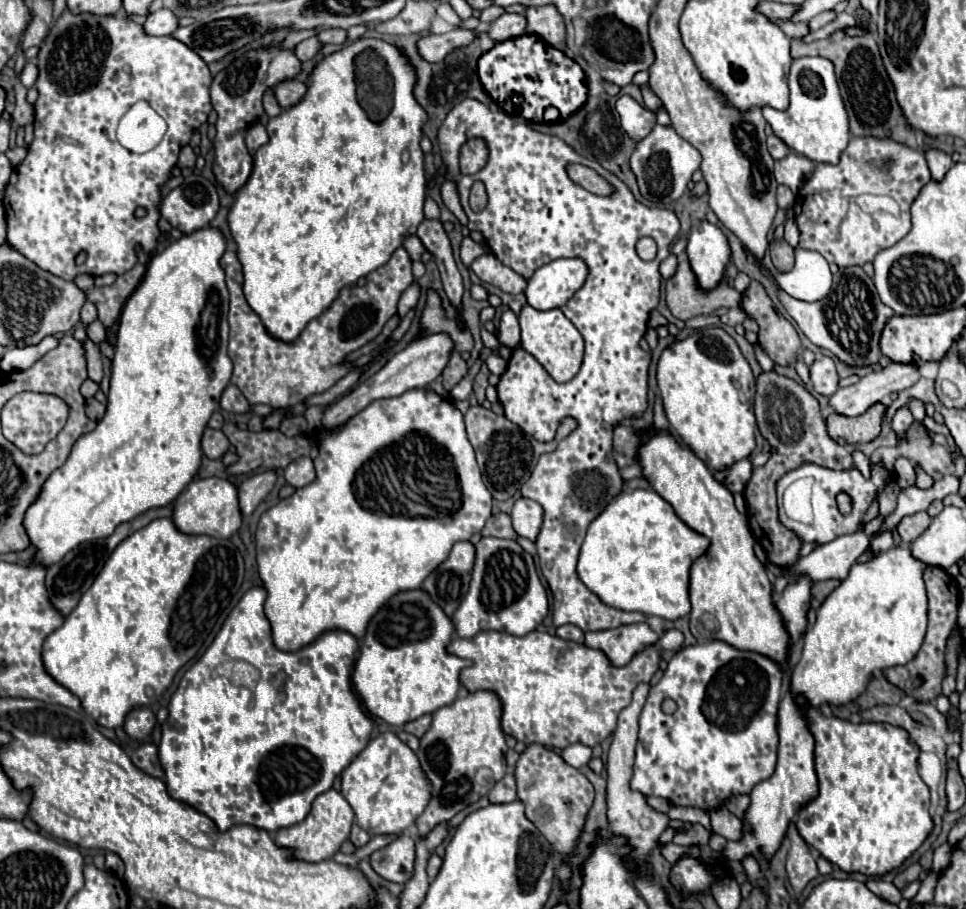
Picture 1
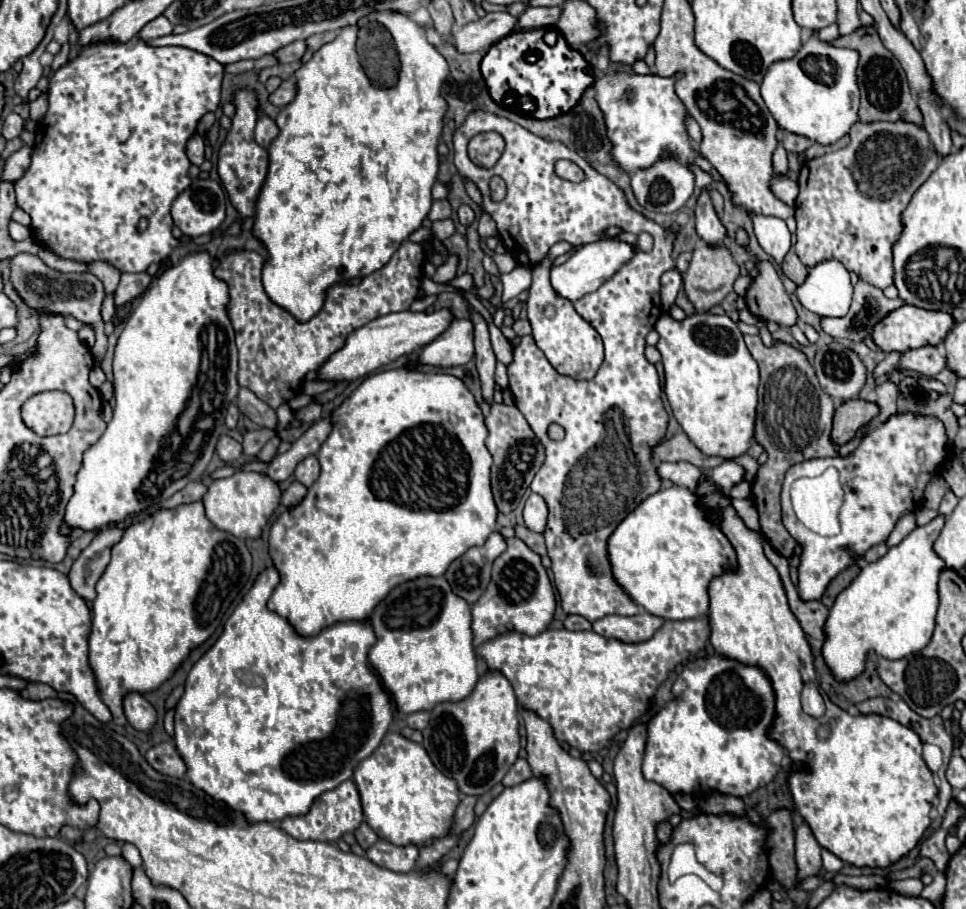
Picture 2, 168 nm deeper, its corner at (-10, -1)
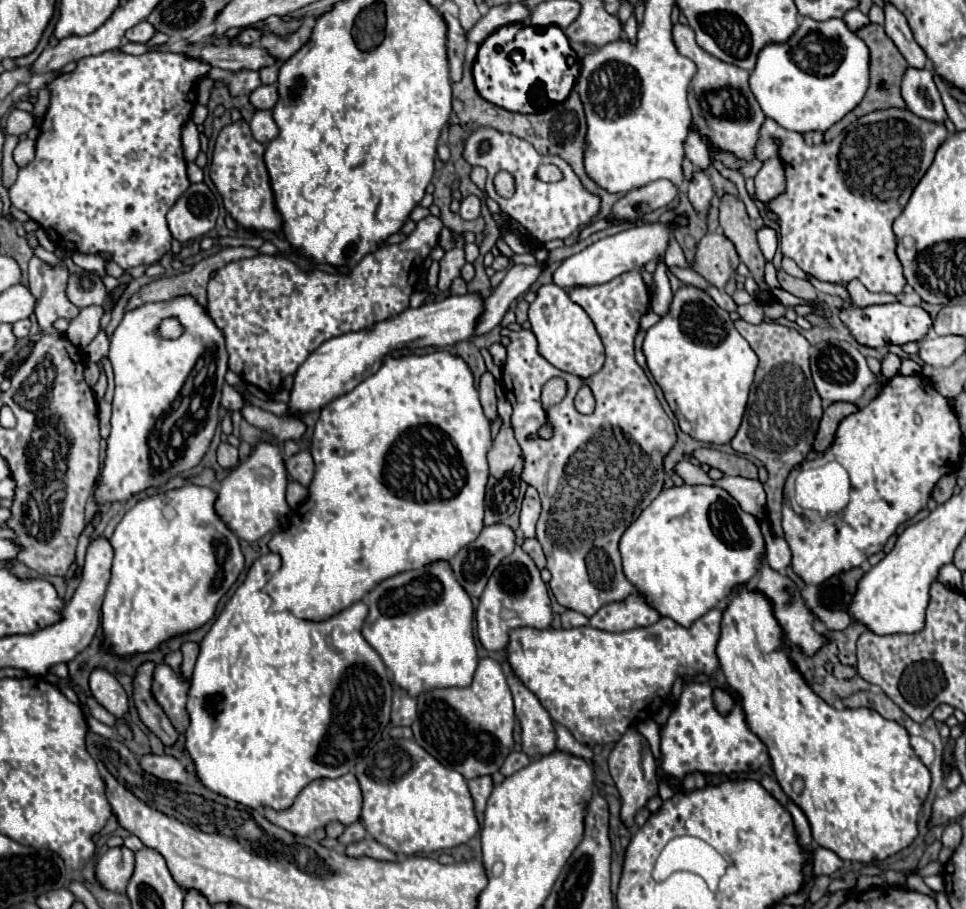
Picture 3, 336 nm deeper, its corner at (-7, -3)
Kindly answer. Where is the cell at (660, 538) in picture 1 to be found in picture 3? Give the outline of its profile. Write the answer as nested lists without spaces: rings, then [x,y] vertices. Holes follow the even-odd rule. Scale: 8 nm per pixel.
[[[673,486],[663,490],[623,532],[619,540],[619,552],[623,560],[623,572],[633,584],[637,594],[661,616],[673,618],[681,626],[691,626],[697,618],[725,600],[739,584],[747,584],[763,554],[765,542],[759,530],[759,522],[741,510],[741,506],[719,486]]]

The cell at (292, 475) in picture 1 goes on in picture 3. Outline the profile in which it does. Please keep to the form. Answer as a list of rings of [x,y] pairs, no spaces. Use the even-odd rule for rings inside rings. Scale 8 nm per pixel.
[[[301,450],[295,456],[291,456],[285,462],[285,466],[287,466],[289,476],[295,482],[299,482],[301,486],[309,486],[309,482],[313,478],[313,460],[311,460],[311,454],[307,450]]]

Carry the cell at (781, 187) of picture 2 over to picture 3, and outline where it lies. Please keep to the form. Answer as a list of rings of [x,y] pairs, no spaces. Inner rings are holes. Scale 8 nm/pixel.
[[[769,158],[763,168],[759,170],[759,174],[755,176],[755,192],[757,198],[763,204],[773,202],[777,196],[781,196],[787,188],[787,180],[785,180],[785,168],[783,162],[779,158]]]

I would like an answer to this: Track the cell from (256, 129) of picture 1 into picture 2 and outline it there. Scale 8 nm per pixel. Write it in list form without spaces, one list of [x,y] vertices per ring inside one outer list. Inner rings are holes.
[[[260,116],[256,122],[256,130],[254,130],[254,138],[262,148],[268,148],[270,142],[278,136],[278,126],[270,116]]]

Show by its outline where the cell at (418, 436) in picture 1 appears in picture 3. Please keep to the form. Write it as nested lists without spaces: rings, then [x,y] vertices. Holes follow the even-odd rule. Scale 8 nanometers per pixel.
[[[433,352],[425,356],[405,356],[405,358],[393,358],[387,356],[383,366],[377,374],[363,380],[359,386],[355,386],[351,392],[331,400],[323,410],[315,424],[313,440],[311,440],[311,456],[315,460],[315,476],[309,486],[309,498],[293,512],[289,518],[289,526],[275,532],[269,540],[271,552],[279,554],[283,564],[271,576],[267,582],[267,594],[271,596],[273,612],[291,612],[293,616],[309,622],[323,622],[337,612],[349,608],[351,604],[363,600],[365,594],[369,594],[377,584],[383,580],[407,572],[407,570],[419,570],[427,568],[435,562],[449,562],[463,546],[471,544],[479,532],[483,530],[483,508],[485,508],[485,484],[489,476],[487,468],[487,448],[491,446],[491,432],[489,432],[489,420],[481,410],[479,394],[473,386],[473,374],[469,372],[467,364],[461,358],[451,356],[449,352]]]

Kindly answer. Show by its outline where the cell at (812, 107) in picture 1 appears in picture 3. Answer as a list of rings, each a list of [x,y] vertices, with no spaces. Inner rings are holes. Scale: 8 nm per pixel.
[[[803,18],[797,32],[785,44],[769,44],[759,52],[749,84],[761,110],[787,130],[827,132],[847,116],[867,90],[867,46],[843,20],[815,22]]]

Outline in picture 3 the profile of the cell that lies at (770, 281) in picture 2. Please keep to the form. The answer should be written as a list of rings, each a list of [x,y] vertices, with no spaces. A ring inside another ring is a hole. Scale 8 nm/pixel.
[[[725,196],[719,206],[719,224],[725,232],[725,236],[733,242],[741,262],[749,268],[753,274],[759,292],[757,292],[757,302],[761,304],[771,304],[775,302],[767,282],[765,282],[765,258],[757,246],[755,238],[755,228],[751,226],[751,218],[745,212],[745,206],[739,198]]]

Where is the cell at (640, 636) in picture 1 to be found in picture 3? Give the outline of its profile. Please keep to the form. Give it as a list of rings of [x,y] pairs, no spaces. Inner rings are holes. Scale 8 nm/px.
[[[631,594],[619,604],[603,606],[595,616],[589,618],[589,624],[603,632],[625,632],[633,628],[645,628],[659,620],[661,616],[647,606],[639,594]]]

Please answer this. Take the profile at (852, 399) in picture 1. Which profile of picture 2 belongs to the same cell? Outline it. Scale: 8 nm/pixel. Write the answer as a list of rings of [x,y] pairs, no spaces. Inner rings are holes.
[[[922,346],[916,350],[906,350],[898,368],[908,368],[920,376],[934,378],[942,368],[946,368],[946,356],[942,356],[942,350],[938,346]]]

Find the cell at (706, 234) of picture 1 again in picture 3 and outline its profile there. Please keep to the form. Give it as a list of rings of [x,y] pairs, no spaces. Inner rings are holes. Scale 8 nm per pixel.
[[[695,172],[693,180],[689,182],[689,200],[695,208],[697,214],[707,216],[709,212],[709,202],[713,198],[713,186],[709,182],[709,176],[705,172]]]

